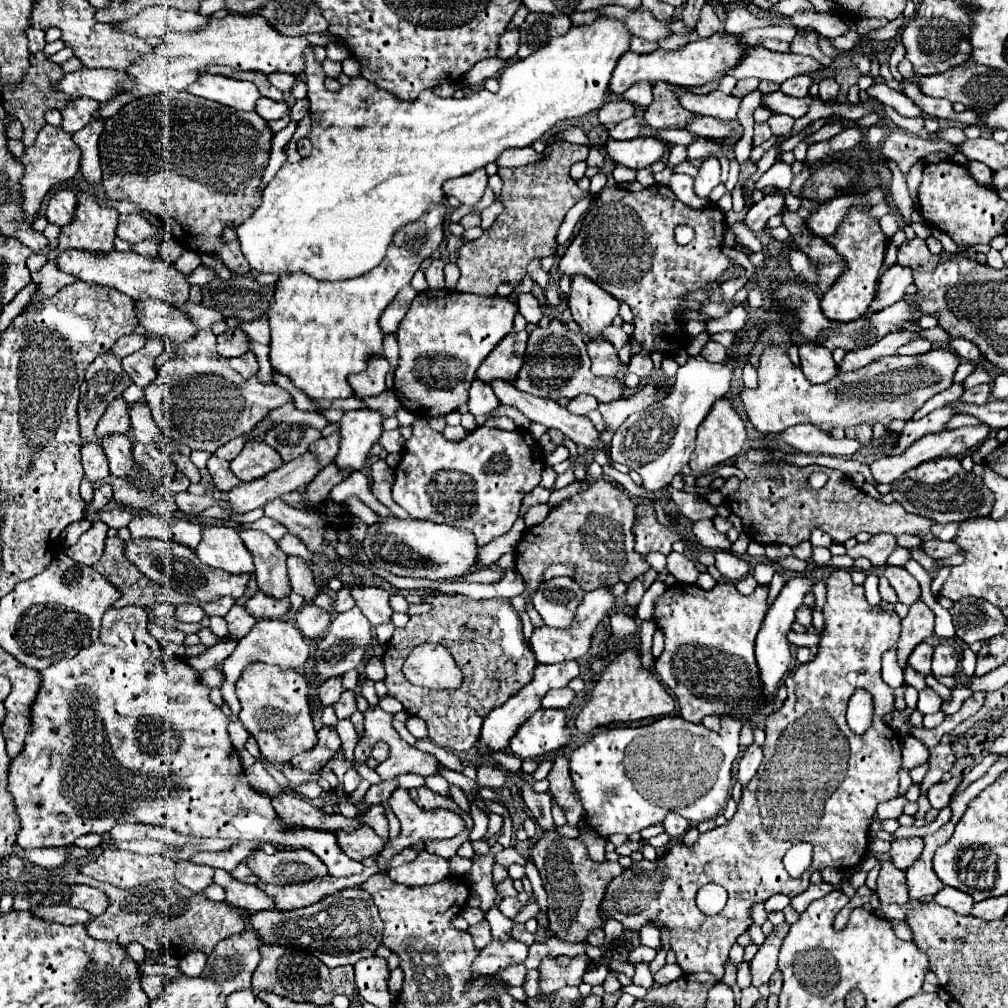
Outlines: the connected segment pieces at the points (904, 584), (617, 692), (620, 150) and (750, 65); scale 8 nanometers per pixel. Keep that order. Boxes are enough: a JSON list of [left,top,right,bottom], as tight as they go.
[[883,566,921,606],[575,650,675,734],[605,138,665,170],[729,46,823,84]]

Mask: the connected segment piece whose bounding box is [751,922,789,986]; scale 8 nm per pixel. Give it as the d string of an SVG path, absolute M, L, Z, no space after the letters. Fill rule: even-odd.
M783 922L781 926L775 926L771 936L767 936L765 944L759 946L757 956L751 960L751 976L753 976L753 986L767 984L771 974L777 970L777 954L783 944L783 938L789 932L789 924Z

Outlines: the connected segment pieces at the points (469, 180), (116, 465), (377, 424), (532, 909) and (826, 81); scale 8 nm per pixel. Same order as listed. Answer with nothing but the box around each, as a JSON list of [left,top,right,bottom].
[[443,168,487,204],[101,434,139,476],[335,410,383,470],[511,904,539,924],[819,78,839,100]]

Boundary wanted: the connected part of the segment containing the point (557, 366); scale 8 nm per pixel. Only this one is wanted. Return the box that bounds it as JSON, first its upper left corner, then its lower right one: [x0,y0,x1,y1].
[511,318,623,402]

